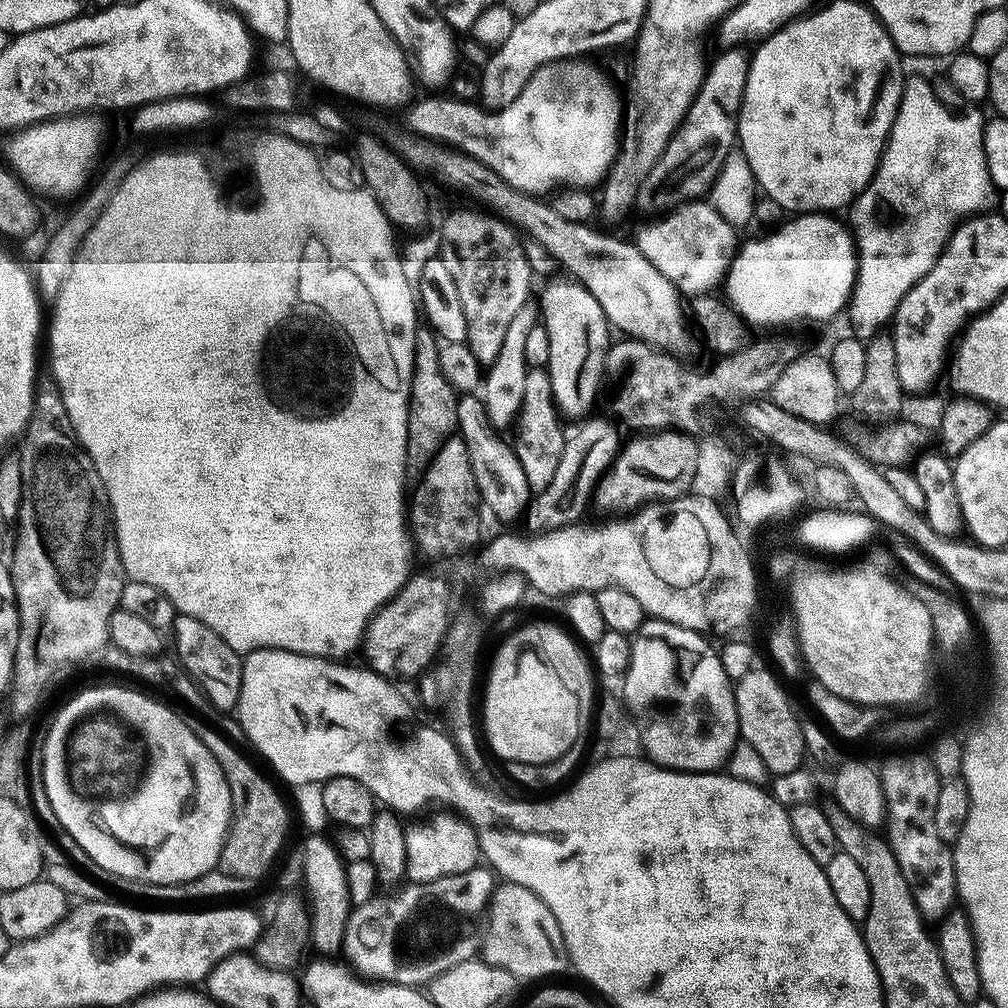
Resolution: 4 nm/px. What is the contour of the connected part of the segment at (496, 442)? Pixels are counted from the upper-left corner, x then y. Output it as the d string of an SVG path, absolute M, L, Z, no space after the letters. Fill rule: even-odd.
M464 394L456 401L456 427L460 439L466 442L470 462L476 479L476 489L485 509L488 508L500 520L518 521L525 515L525 509L534 494L526 482L522 462L518 462L516 449L499 440L497 431L487 417L483 399L476 394Z

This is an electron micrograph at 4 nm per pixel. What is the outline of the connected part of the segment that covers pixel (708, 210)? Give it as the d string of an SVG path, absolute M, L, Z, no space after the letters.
M685 202L673 207L661 220L652 220L644 224L636 232L634 243L636 249L651 262L667 280L681 293L689 292L689 297L695 298L701 294L713 291L712 287L728 275L728 267L732 265L732 258L738 251L737 229L726 218L714 210L711 203L696 204L700 202Z

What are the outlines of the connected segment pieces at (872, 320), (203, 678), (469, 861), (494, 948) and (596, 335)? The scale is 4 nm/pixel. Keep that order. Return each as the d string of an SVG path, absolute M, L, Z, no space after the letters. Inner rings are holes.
M909 75L904 81L902 98L898 106L888 145L880 156L880 165L872 181L852 201L846 220L856 242L856 284L848 301L846 317L851 335L862 341L873 340L885 331L886 325L896 314L896 308L912 287L929 272L936 259L944 253L957 224L965 218L984 214L998 197L992 185L990 170L986 166L984 126L986 116L980 110L956 111L947 108L932 89L933 81Z
M177 615L170 629L170 640L176 643L175 659L182 665L183 671L194 679L200 691L207 696L208 703L213 709L235 709L240 703L240 687L242 686L241 653L230 650L206 622L198 618ZM172 635L172 636L171 636Z
M456 814L436 816L425 824L416 824L406 831L407 879L413 884L434 882L450 874L462 874L481 863L482 853L476 832L467 820Z
M507 882L501 883L493 893L482 956L489 964L506 970L521 981L552 976L570 964L562 930L554 914L550 914L550 906L546 906L538 894L526 890L526 886Z
M552 278L547 281L544 293L540 296L540 308L542 313L542 323L546 334L550 334L550 362L548 363L548 373L554 386L557 407L565 417L580 416L584 418L592 411L592 403L596 400L596 395L600 392L600 375L604 372L604 351L608 348L608 332L610 325L602 306L575 279L565 278L558 280Z

